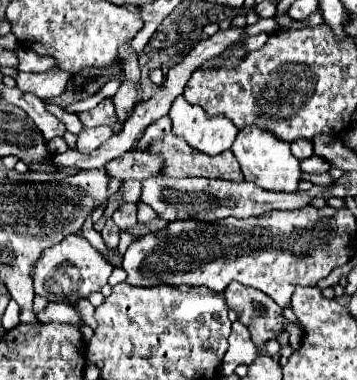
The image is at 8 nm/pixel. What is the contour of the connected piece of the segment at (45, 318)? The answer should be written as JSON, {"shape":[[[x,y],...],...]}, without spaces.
{"shape":[[[48,302],[48,306],[36,314],[40,322],[66,322],[74,324],[80,322],[76,310],[70,304],[58,304],[58,302]]]}

